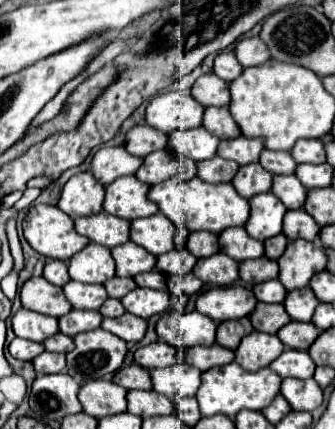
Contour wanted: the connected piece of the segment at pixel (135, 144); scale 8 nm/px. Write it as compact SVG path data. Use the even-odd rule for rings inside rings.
M147 124L133 126L127 132L127 140L125 140L125 148L139 158L145 158L155 150L163 150L167 148L167 144L169 144L169 136Z

